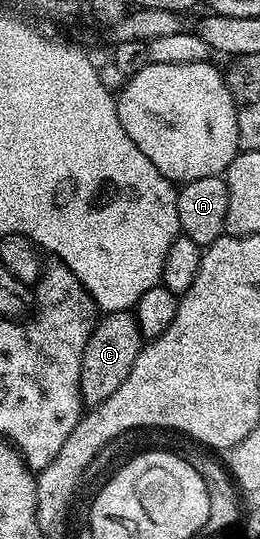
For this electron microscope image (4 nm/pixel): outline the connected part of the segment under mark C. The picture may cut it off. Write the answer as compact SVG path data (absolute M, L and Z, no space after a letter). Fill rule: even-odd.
M109 311L97 322L82 353L80 401L85 408L91 409L102 405L106 397L112 396L119 389L122 381L126 381L130 374L130 369L134 369L134 361L141 346L138 321L132 311Z

